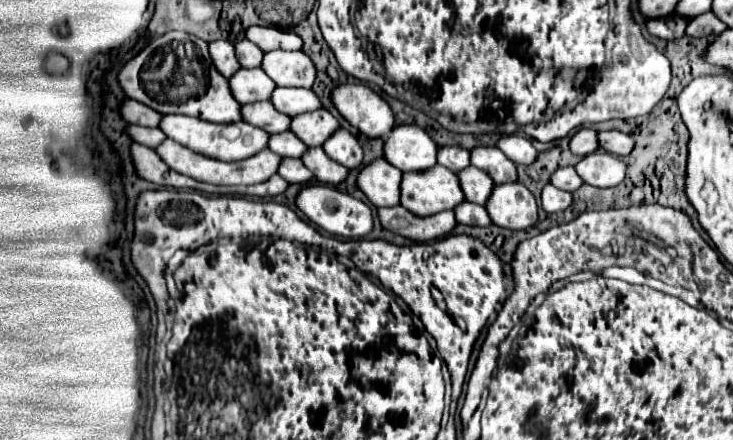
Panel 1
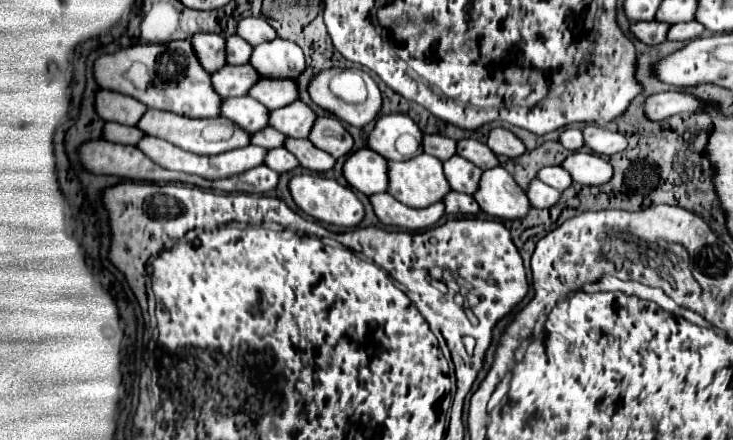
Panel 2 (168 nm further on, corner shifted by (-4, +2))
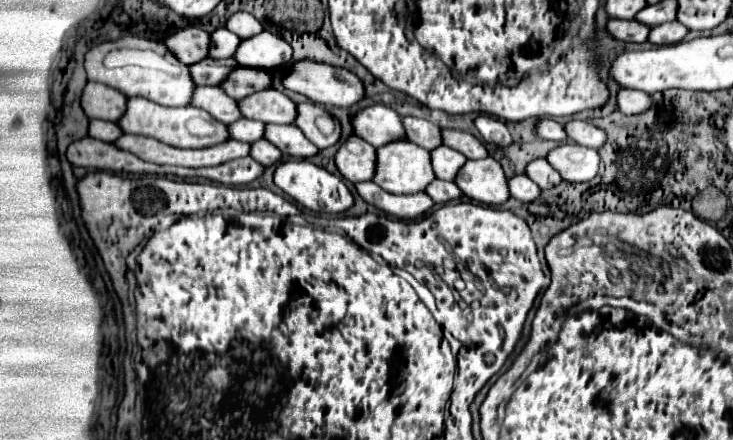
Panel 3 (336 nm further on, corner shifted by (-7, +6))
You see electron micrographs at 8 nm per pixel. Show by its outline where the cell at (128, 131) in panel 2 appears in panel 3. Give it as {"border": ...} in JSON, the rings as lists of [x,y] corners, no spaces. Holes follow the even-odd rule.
{"border":[[[90,119],[88,137],[96,137],[96,139],[100,139],[100,141],[114,143],[120,135],[122,135],[122,131],[120,131],[120,127],[118,127],[116,123],[100,121],[100,119]]]}

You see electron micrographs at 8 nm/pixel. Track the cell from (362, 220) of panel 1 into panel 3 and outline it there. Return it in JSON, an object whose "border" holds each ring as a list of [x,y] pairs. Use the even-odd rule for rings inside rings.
{"border":[[[302,159],[302,161],[286,161],[280,163],[274,171],[274,183],[286,193],[290,195],[296,203],[304,205],[306,209],[312,211],[320,211],[320,213],[342,213],[348,207],[352,207],[354,199],[352,193],[348,191],[348,187],[344,185],[344,181],[332,173],[328,173],[322,167],[316,167],[314,163]]]}

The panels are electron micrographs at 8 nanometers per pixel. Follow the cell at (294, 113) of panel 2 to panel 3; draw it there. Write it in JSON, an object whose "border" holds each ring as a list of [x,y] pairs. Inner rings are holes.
{"border":[[[262,89],[238,101],[242,117],[256,119],[262,123],[294,123],[296,105],[276,89]]]}

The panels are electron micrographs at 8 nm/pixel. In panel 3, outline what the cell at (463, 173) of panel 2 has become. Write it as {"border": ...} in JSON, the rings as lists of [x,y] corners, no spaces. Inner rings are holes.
{"border":[[[440,145],[438,149],[432,149],[430,157],[432,157],[434,175],[438,179],[444,179],[444,181],[454,181],[456,171],[466,161],[466,157],[462,153],[456,153],[454,149],[448,149],[446,145]]]}

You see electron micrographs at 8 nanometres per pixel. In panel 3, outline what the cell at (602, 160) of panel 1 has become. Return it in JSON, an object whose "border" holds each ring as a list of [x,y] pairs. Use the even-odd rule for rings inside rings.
{"border":[[[562,143],[550,149],[546,159],[560,173],[560,177],[570,183],[594,179],[600,165],[600,157],[594,149],[580,147],[576,143]]]}

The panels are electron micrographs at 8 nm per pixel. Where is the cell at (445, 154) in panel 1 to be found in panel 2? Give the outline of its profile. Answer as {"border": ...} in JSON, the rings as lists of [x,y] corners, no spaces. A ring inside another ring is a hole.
{"border":[[[425,135],[425,153],[447,161],[449,157],[457,155],[457,141],[443,135]]]}

